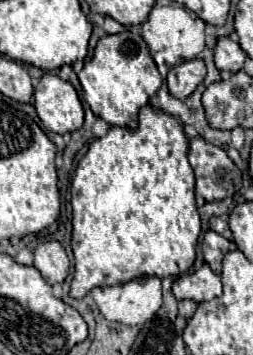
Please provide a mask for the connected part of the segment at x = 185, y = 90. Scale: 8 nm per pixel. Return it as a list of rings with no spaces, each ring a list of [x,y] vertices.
[[[195,58],[189,62],[181,62],[179,66],[173,66],[167,74],[167,86],[169,92],[175,98],[187,98],[205,78],[205,64],[203,60]]]

